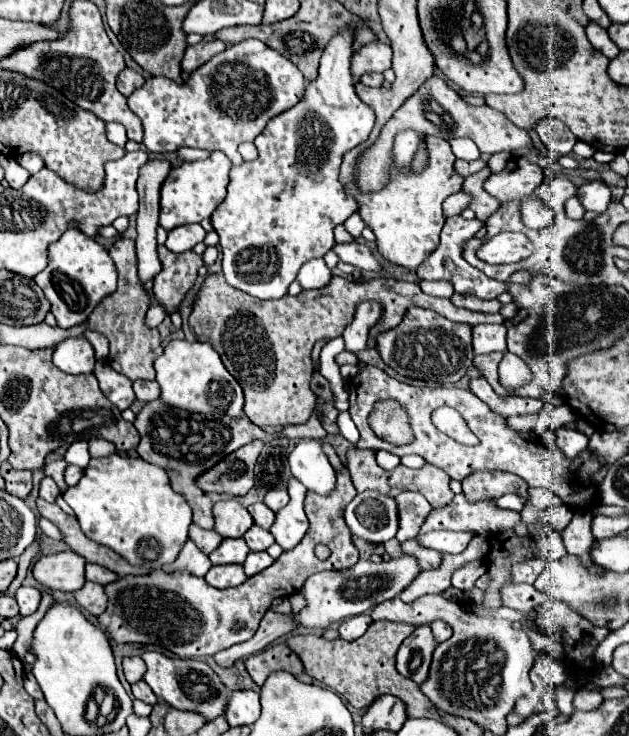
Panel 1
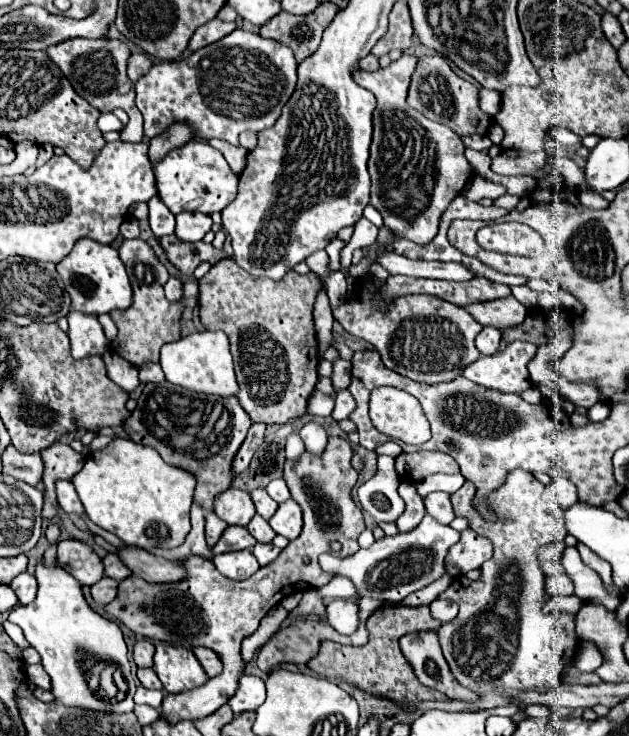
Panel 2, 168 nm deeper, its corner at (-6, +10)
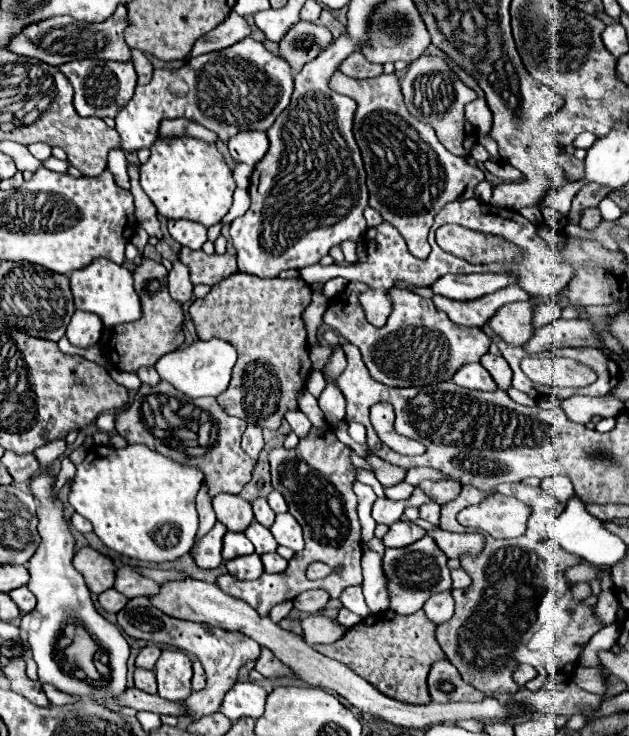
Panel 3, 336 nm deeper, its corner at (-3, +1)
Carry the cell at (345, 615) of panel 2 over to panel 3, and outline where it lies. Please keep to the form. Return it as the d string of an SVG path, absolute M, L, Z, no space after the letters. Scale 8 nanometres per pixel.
M342 607L342 609L338 611L338 615L336 615L336 621L338 621L338 623L342 623L342 625L346 625L346 627L356 625L360 619L362 619L360 615L354 615L352 611L348 611L348 609L344 609L344 607Z

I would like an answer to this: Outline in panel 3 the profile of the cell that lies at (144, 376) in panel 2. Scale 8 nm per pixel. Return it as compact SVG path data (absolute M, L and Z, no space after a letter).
M142 367L142 369L138 371L138 377L140 377L140 381L146 383L146 385L158 385L158 383L160 383L158 371L156 371L154 367Z

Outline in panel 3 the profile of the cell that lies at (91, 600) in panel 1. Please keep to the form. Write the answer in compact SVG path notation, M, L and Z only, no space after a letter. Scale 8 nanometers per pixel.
M108 589L108 591L104 591L104 593L98 595L98 603L108 613L118 613L128 603L128 597L124 597L122 593L118 593L116 589Z

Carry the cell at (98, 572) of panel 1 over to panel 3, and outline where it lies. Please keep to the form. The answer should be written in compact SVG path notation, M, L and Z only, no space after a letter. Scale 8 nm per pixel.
M122 565L120 569L116 569L116 583L114 589L120 591L122 595L130 597L140 597L140 595L154 595L158 591L158 583L152 579L146 579L142 575L138 575L136 571L132 571L128 565Z

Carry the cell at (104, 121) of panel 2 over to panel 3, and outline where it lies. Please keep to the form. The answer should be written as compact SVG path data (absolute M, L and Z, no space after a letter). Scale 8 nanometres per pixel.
M246 37L244 41L234 43L224 51L192 57L178 71L168 73L166 69L156 69L152 81L146 85L138 85L134 91L134 99L130 99L130 103L116 115L116 131L120 135L120 147L122 151L138 151L150 147L158 139L160 121L176 119L176 117L196 121L206 129L214 131L220 141L228 143L228 139L238 131L266 131L274 123L274 119L288 107L290 95L292 95L290 65L282 57L270 53L260 41Z

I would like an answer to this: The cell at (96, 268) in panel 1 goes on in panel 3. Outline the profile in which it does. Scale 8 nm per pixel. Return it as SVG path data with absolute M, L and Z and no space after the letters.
M94 259L88 267L82 267L80 271L72 271L68 279L76 309L96 313L102 319L104 327L112 329L120 323L130 323L140 319L140 299L132 285L132 273L126 267L116 265L110 259Z

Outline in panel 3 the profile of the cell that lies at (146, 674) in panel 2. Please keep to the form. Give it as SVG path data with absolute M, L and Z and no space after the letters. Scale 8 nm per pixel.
M136 669L134 671L134 683L144 693L156 693L156 677L154 677L154 671Z

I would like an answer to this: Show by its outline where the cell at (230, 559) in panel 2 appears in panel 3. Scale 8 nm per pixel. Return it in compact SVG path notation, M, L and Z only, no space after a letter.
M252 553L252 555L244 555L244 557L236 557L236 559L230 559L230 561L224 561L228 573L234 577L234 579L240 579L240 581L252 581L252 579L258 579L264 569L262 569L262 561L260 561L260 555Z

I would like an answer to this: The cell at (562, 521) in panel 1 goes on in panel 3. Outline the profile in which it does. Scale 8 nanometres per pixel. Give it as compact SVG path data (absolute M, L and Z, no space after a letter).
M560 475L542 479L542 489L550 497L554 497L556 501L560 501L560 503L568 503L568 499L572 499L572 495L574 495L572 481L568 477L560 477Z

